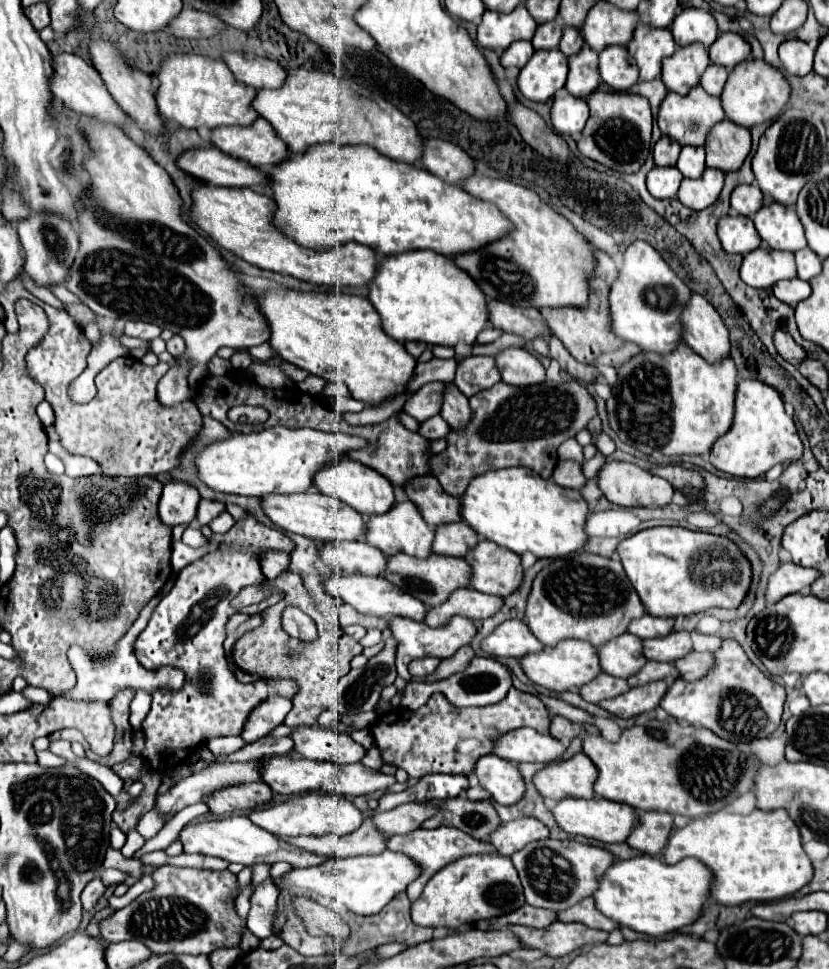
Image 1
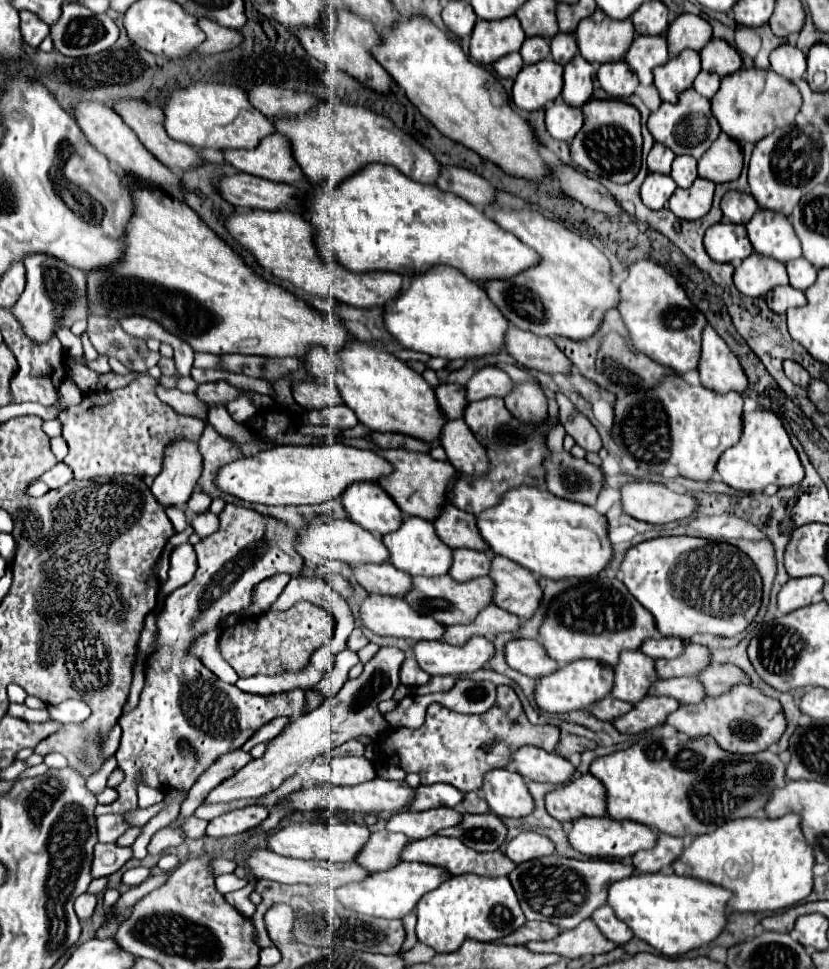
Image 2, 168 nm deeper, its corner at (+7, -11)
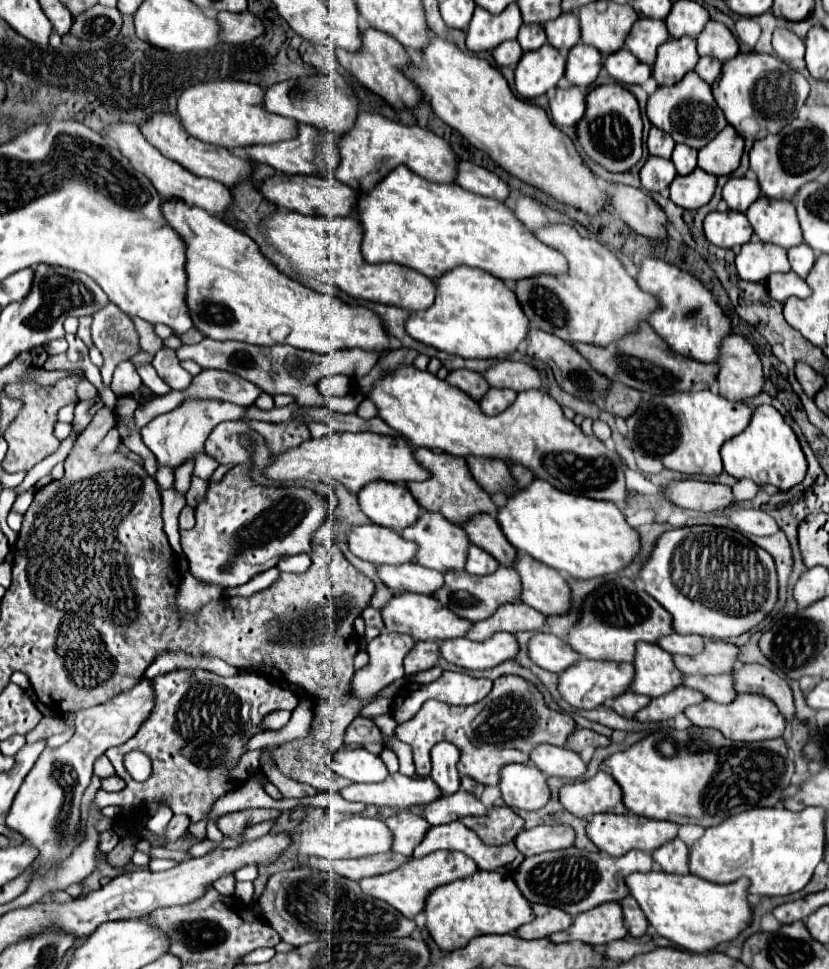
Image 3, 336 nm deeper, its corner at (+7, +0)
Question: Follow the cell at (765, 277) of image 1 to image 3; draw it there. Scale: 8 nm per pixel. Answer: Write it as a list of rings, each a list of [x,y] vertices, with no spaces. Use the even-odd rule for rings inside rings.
[[[759,240],[743,244],[735,264],[737,264],[739,278],[747,282],[763,282],[773,272],[791,270],[783,248],[777,248],[775,244],[765,244]]]

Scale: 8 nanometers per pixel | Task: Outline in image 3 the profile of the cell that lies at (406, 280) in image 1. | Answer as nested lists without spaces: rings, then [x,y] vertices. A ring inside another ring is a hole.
[[[457,266],[439,276],[435,280],[435,288],[437,288],[435,302],[425,310],[411,310],[409,318],[405,320],[405,330],[415,340],[463,358],[499,358],[515,352],[519,342],[527,338],[529,320],[525,320],[525,314],[521,312],[521,306],[517,304],[513,290],[507,288],[503,280],[491,276],[489,272],[475,270],[469,266]]]

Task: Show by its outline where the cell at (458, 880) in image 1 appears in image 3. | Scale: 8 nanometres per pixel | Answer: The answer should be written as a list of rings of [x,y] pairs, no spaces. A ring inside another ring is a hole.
[[[477,870],[471,876],[437,886],[425,900],[425,928],[443,952],[465,946],[479,934],[509,934],[533,920],[531,904],[519,892],[515,880],[503,872]]]

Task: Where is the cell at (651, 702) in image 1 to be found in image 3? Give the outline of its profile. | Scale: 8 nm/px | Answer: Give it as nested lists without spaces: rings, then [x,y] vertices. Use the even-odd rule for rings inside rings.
[[[679,686],[679,688],[673,688],[671,692],[659,696],[659,698],[653,698],[645,708],[641,708],[635,714],[635,720],[639,720],[639,722],[669,720],[675,714],[683,712],[687,706],[699,704],[703,698],[705,696],[701,696],[701,692],[685,688],[685,686]]]

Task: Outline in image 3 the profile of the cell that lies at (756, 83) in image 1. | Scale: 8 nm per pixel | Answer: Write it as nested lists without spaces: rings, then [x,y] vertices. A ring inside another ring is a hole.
[[[737,54],[723,64],[721,76],[713,82],[713,96],[723,110],[727,122],[737,128],[743,138],[759,140],[773,132],[779,132],[789,120],[793,120],[809,94],[807,80],[791,70],[783,60],[771,54]]]

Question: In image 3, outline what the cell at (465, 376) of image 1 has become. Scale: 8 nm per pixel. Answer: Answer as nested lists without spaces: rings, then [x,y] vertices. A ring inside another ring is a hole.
[[[501,360],[493,364],[483,376],[493,388],[513,388],[515,392],[529,390],[529,388],[541,388],[539,374],[535,372],[535,368],[531,368],[525,362]]]

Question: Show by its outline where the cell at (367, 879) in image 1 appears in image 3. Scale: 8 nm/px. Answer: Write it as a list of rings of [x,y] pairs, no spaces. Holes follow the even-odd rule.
[[[437,850],[437,852],[431,852],[429,856],[423,856],[423,858],[411,858],[405,864],[401,864],[401,868],[391,870],[387,874],[363,878],[363,880],[359,880],[359,886],[367,896],[391,904],[395,910],[399,910],[407,918],[415,918],[423,910],[425,898],[433,888],[447,884],[447,882],[453,882],[453,880],[463,878],[463,876],[469,876],[475,870],[477,870],[477,866],[465,854],[449,852],[449,850]]]

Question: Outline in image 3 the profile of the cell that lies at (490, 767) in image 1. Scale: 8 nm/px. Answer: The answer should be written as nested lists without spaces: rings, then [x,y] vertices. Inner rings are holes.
[[[531,762],[505,764],[501,768],[499,788],[507,806],[519,810],[539,810],[549,800],[545,780],[545,774]]]

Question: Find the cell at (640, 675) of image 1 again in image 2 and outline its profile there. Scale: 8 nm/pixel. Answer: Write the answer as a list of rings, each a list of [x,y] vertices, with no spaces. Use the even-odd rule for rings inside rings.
[[[693,677],[659,679],[649,689],[649,695],[667,695],[681,703],[701,703],[701,699],[707,699],[707,693],[701,687],[701,681],[693,679]]]

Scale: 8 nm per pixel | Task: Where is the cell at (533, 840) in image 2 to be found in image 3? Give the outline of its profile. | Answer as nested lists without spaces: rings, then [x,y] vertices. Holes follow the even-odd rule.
[[[567,824],[557,826],[535,826],[529,830],[521,830],[515,836],[515,846],[523,856],[535,856],[547,850],[561,850],[573,846],[575,832]]]

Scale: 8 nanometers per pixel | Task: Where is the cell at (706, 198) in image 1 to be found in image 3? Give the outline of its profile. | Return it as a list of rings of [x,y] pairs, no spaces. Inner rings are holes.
[[[695,168],[689,176],[675,176],[671,182],[671,200],[681,208],[705,206],[717,186],[717,178],[701,168]]]

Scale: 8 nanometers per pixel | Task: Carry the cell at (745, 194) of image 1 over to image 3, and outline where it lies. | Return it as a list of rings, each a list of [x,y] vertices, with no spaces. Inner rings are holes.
[[[729,178],[723,186],[723,200],[727,202],[729,210],[735,212],[745,212],[759,196],[761,192],[755,178]]]

